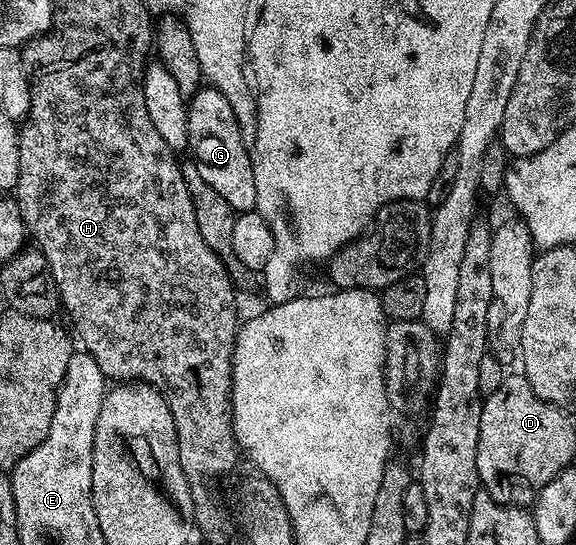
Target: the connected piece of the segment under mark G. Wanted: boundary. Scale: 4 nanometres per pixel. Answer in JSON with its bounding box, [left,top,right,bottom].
[187,85,256,213]

